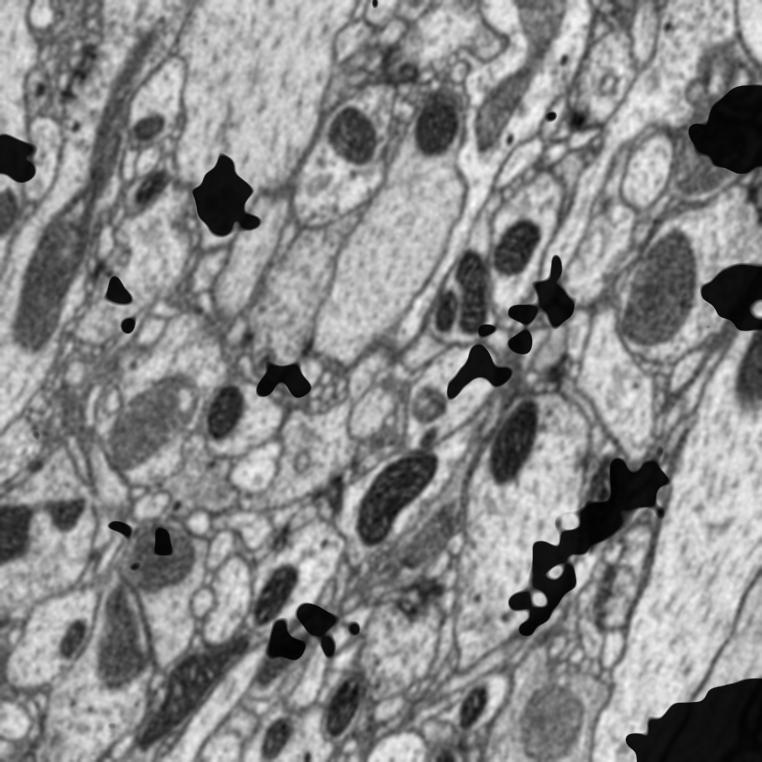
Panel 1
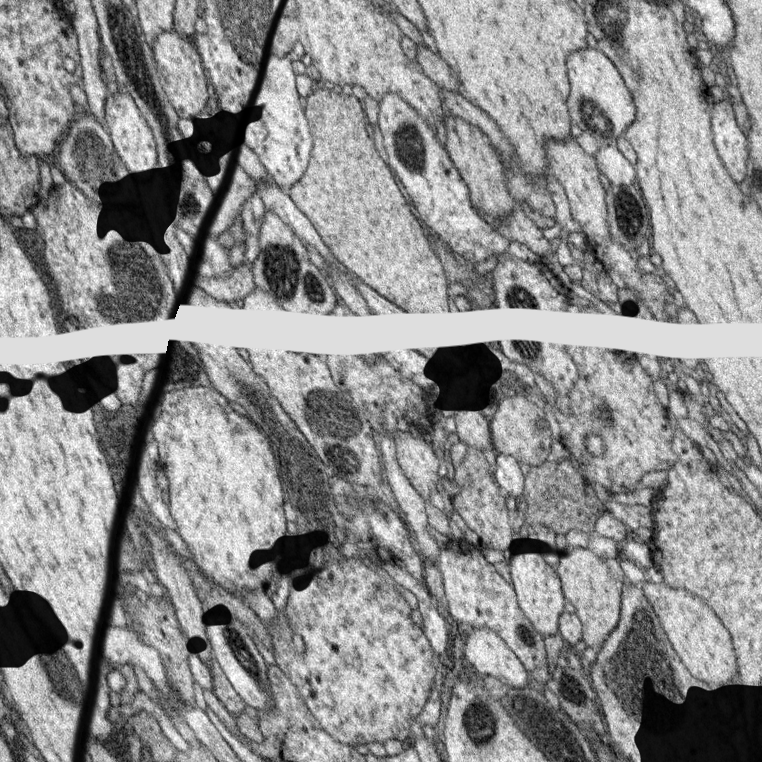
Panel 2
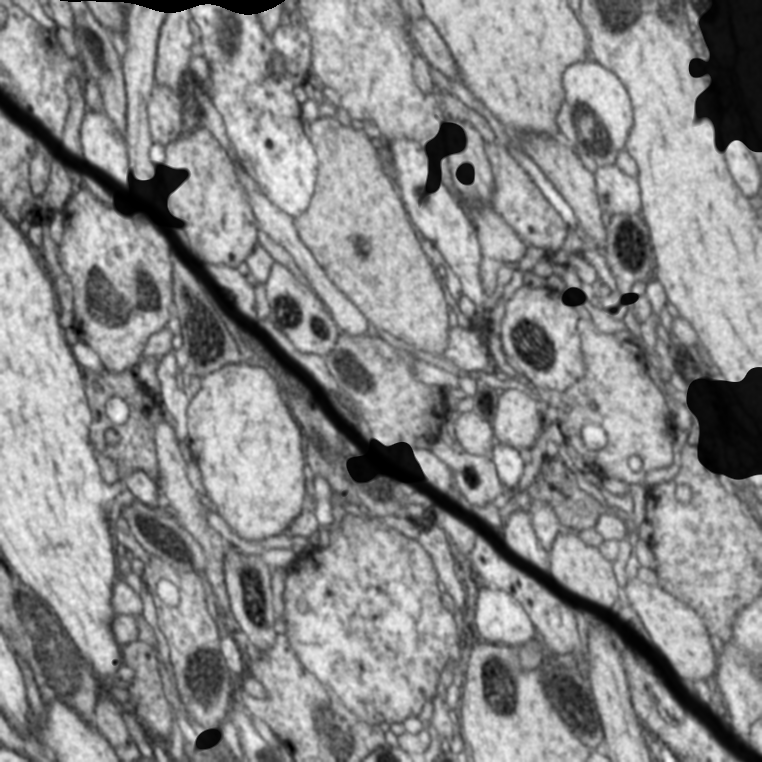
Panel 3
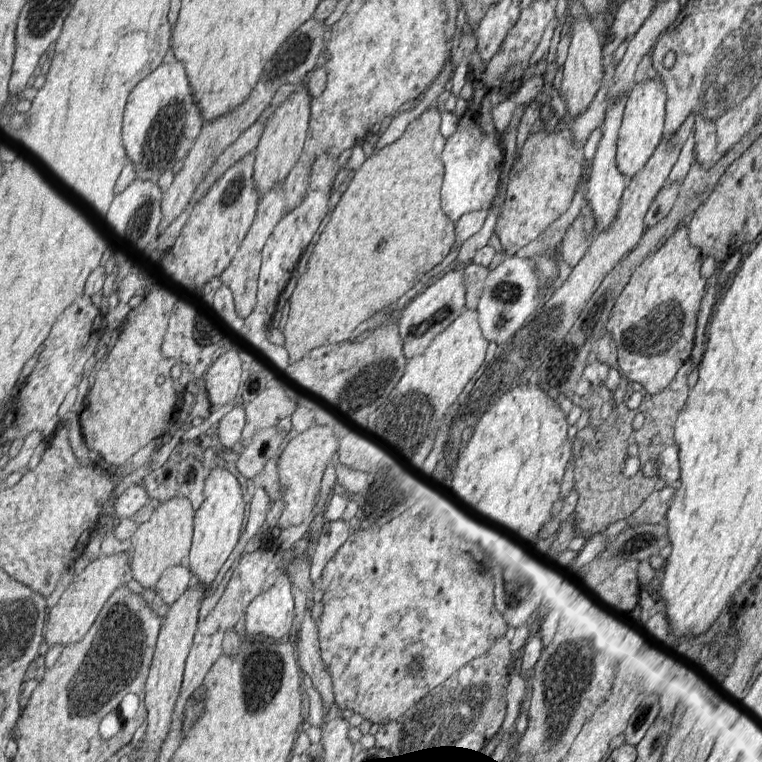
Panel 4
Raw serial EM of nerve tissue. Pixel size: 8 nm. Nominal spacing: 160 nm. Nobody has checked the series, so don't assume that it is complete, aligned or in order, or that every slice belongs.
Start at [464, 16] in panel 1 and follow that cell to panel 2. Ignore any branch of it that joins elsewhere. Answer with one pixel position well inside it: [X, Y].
[352, 44]

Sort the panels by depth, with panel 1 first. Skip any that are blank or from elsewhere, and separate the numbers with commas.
1, 2, 3, 4

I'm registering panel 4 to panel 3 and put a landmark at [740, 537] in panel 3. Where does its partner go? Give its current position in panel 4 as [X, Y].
[14, 517]

